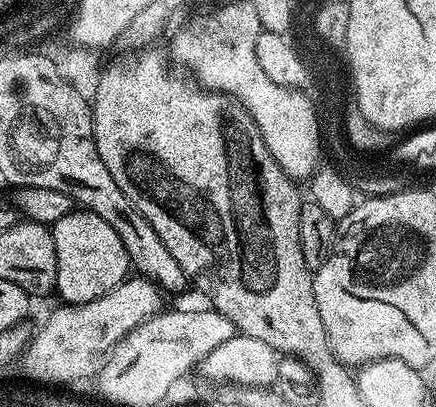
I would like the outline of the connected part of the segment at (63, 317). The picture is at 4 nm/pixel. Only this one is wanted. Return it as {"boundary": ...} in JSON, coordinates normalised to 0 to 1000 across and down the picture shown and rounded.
{"boundary":[[[310,673],[278,690],[266,708],[232,722],[202,747],[144,747],[99,796],[89,818],[69,828],[48,875],[48,894],[80,934],[103,948],[172,943],[179,934],[225,926],[236,887],[252,875],[305,808],[323,801],[376,754],[376,720],[362,698]]]}

